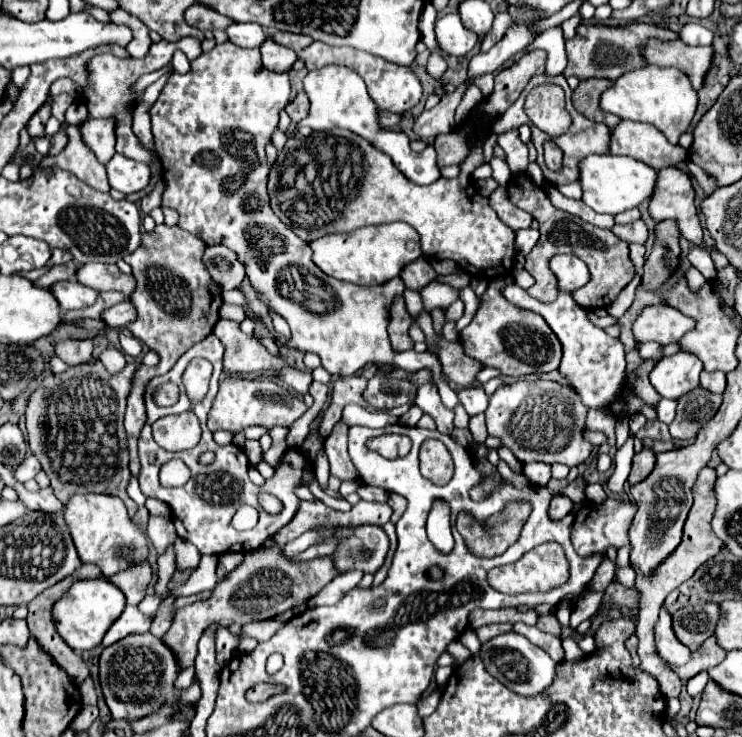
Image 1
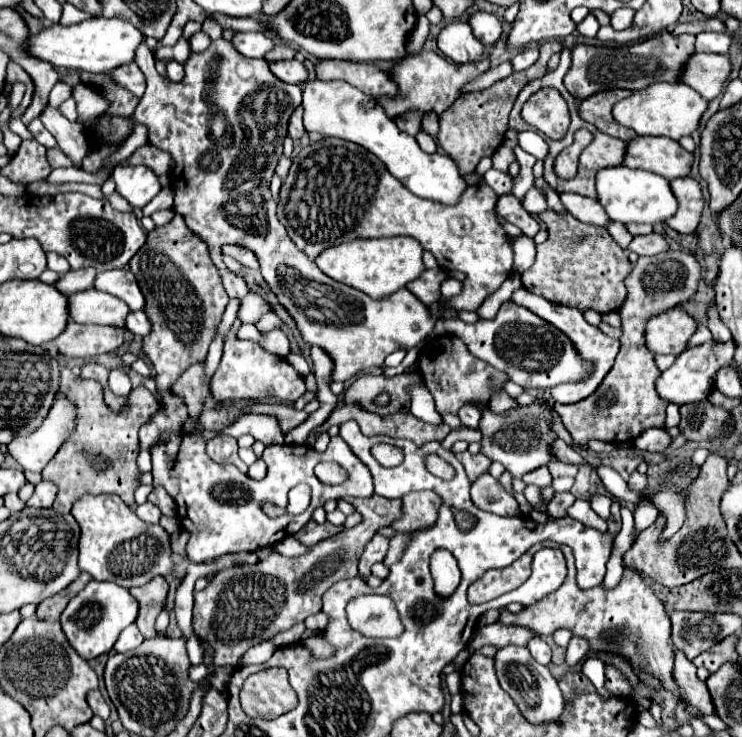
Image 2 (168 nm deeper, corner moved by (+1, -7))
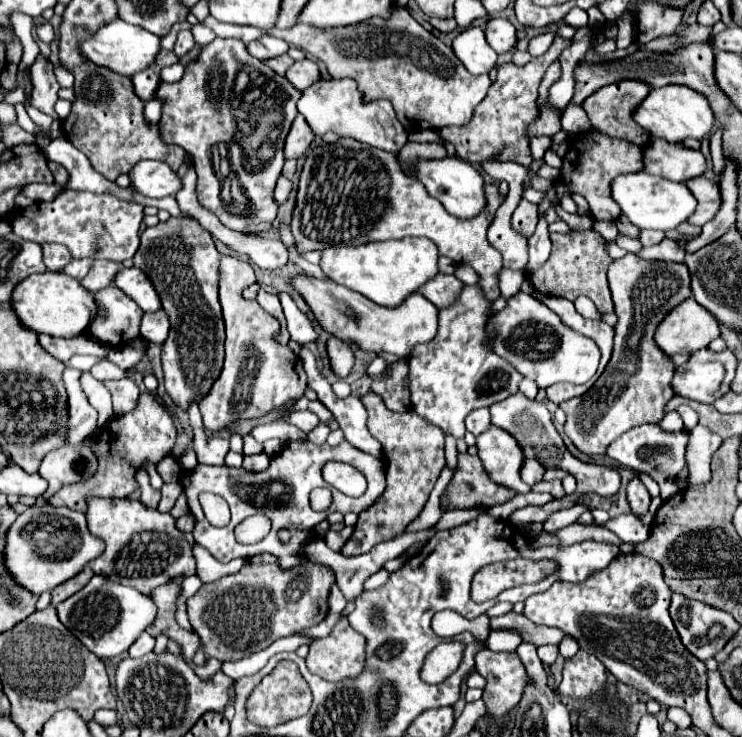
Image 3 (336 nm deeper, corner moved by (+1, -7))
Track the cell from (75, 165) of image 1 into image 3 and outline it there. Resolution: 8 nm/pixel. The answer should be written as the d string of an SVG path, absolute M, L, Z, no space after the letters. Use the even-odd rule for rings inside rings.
M39 53L35 63L29 69L29 75L31 75L31 85L33 85L29 103L45 111L49 117L59 119L57 113L53 111L53 105L57 101L57 91L59 91L59 83L53 75L53 63L43 53Z

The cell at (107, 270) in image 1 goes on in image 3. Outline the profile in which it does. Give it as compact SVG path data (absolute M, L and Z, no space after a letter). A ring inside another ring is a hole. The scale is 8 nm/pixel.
M129 267L117 273L115 285L125 291L143 311L159 311L161 309L161 299L153 287L153 283L147 279L147 275L137 269Z

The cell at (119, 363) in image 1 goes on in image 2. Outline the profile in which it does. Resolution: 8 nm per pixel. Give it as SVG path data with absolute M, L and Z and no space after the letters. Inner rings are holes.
M111 371L107 385L115 395L127 395L131 391L131 381L123 371Z

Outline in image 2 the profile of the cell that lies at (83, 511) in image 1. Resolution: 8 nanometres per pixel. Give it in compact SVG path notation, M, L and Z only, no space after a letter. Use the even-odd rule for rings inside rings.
M83 495L71 509L71 515L81 527L81 539L79 539L79 569L93 575L97 581L111 581L125 589L139 587L149 583L157 575L167 575L171 571L171 543L169 535L161 525L147 525L141 523L141 519L131 511L121 497L117 495Z

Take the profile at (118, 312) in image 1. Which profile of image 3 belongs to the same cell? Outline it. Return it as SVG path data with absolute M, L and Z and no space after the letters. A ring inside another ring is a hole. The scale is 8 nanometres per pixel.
M165 311L145 313L141 321L141 337L151 343L163 343L169 333L169 317Z

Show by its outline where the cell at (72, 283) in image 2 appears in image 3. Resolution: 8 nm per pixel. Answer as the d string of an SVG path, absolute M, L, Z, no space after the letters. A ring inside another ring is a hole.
M107 259L95 261L93 263L93 271L89 271L89 275L85 279L81 279L81 283L89 291L99 291L99 289L111 285L113 279L115 279L115 275L121 269L123 269L123 263L115 263L115 261L107 261Z

